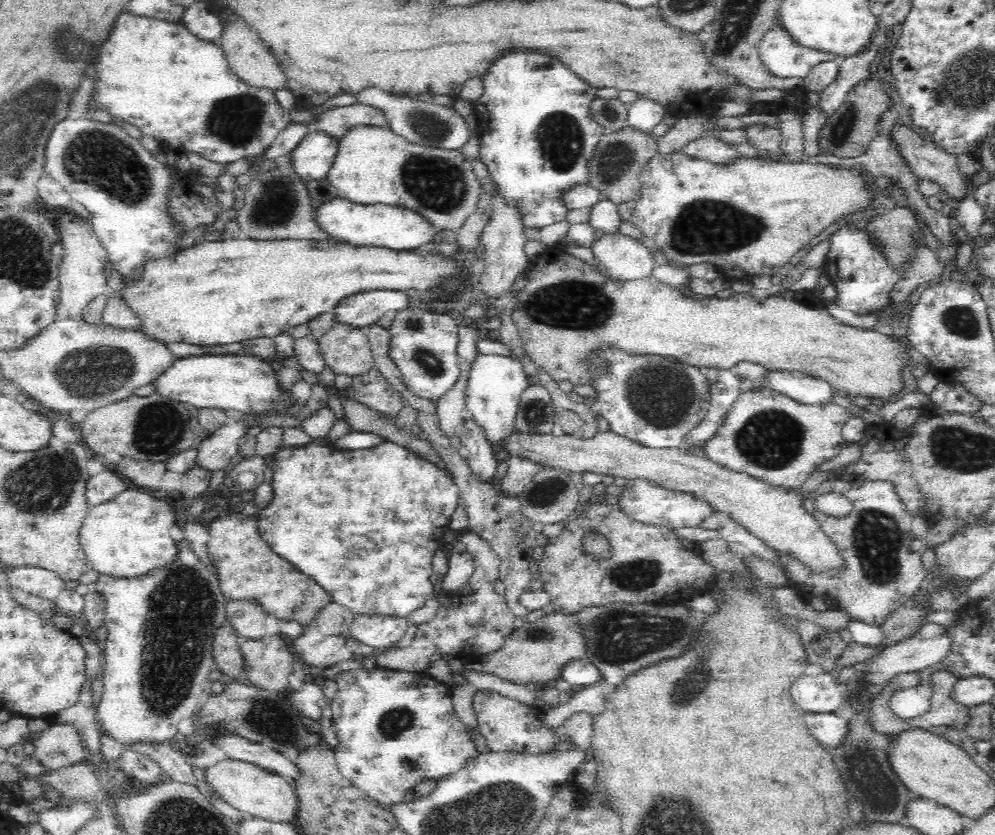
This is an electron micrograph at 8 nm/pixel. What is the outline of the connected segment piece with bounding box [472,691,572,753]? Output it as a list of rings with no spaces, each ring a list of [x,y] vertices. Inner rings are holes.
[[[476,691],[472,705],[475,714],[478,716],[477,726],[480,733],[488,740],[490,751],[528,751],[531,753],[548,752],[562,747],[571,747],[572,741],[568,744],[560,743],[556,739],[555,731],[548,728],[539,719],[541,712],[536,712],[527,704],[521,703],[512,697],[504,696],[495,692]]]

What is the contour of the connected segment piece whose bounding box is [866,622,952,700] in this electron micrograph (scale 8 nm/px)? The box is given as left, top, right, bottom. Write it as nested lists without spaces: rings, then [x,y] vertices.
[[[934,622],[926,623],[920,627],[920,630],[911,636],[889,646],[883,650],[878,656],[872,657],[871,664],[867,667],[866,683],[870,687],[870,700],[876,693],[890,680],[898,674],[908,672],[918,672],[933,666],[934,664],[944,661],[950,654],[952,648],[952,637],[948,635],[948,628],[944,625],[934,624]]]

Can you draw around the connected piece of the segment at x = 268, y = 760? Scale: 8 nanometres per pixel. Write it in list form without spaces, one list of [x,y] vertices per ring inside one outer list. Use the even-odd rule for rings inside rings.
[[[224,734],[214,740],[214,746],[222,749],[230,759],[257,764],[290,781],[300,778],[300,769],[294,760],[286,758],[269,743],[256,744],[238,736]]]

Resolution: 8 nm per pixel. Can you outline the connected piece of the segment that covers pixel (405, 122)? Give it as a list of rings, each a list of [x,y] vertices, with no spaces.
[[[371,87],[356,94],[358,103],[372,107],[382,113],[387,128],[394,134],[403,136],[408,142],[418,146],[436,147],[444,150],[460,150],[469,140],[472,131],[466,120],[449,105],[430,104],[418,101],[408,95],[395,95],[378,88]]]

